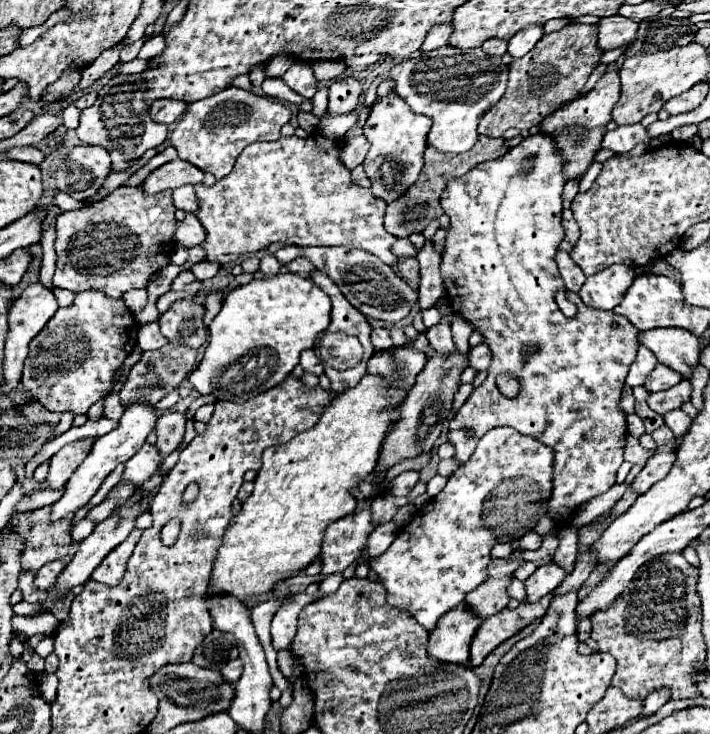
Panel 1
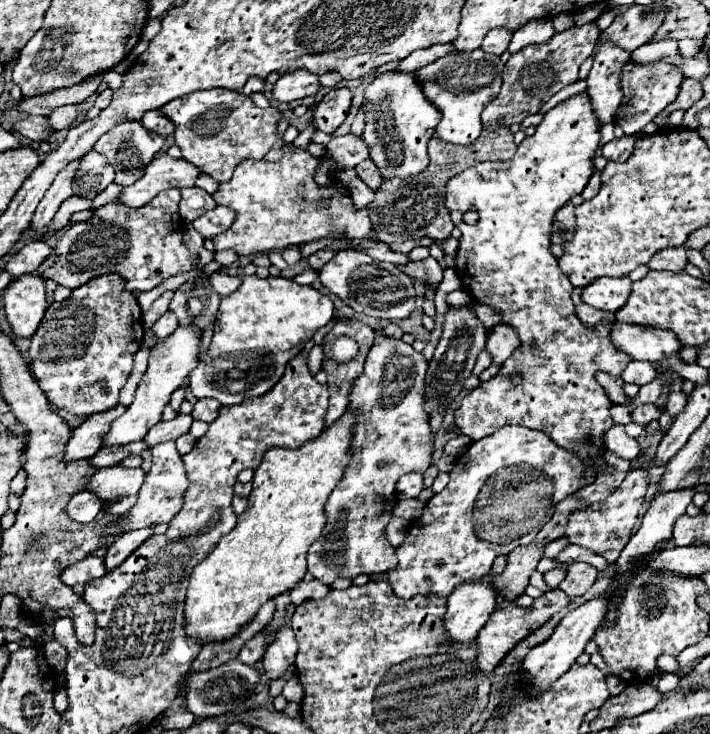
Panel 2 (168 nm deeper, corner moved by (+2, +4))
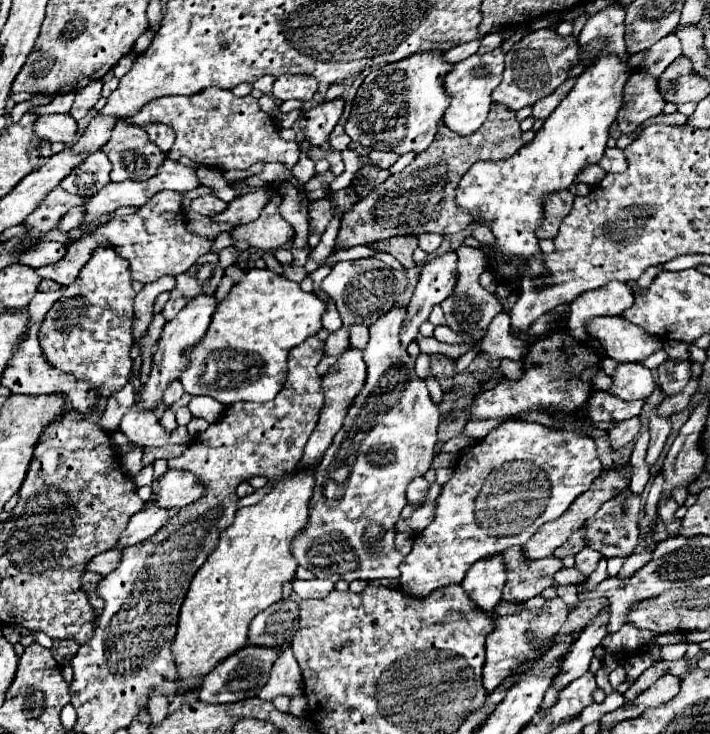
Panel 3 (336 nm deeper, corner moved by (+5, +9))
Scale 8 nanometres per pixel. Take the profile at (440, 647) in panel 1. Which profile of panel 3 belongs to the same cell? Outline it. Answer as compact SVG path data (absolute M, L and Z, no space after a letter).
M490 556L488 560L472 564L468 576L464 576L460 586L476 604L476 608L492 616L494 606L500 602L504 582L506 582L506 570L502 556Z

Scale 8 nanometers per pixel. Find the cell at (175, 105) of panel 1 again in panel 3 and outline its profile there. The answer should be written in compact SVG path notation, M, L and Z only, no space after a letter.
M148 124L148 128L144 128L150 136L150 140L162 150L162 152L168 152L174 144L174 132L170 126L166 124Z

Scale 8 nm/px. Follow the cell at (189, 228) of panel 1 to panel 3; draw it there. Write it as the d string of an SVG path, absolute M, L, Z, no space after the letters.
M256 188L248 194L242 194L238 198L234 198L228 208L224 212L220 212L220 216L212 216L214 222L228 222L228 224L248 224L252 220L258 218L260 210L264 208L264 204L268 202L268 196L262 188Z

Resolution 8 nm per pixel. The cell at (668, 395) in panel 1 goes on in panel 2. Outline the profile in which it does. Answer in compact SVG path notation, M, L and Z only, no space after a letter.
M649 403L649 405L641 405L637 407L633 413L631 413L631 421L641 425L641 427L647 427L653 419L659 419L659 415L663 413L663 409L659 409L655 403Z

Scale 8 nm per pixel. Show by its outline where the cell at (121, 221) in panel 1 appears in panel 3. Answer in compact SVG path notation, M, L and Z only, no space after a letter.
M168 190L158 192L144 206L140 206L138 212L134 212L130 216L114 216L110 222L100 224L94 230L82 232L80 238L76 238L74 242L68 244L68 252L64 254L64 258L58 260L56 264L48 264L48 266L38 268L36 270L38 276L54 280L62 286L74 282L78 272L84 268L84 264L88 264L94 248L98 248L102 242L110 242L112 248L122 258L126 258L130 262L132 280L138 280L142 284L154 282L166 274L176 276L176 274L186 272L200 256L210 252L212 240L190 234L186 230L182 198L184 196L180 192L168 192Z

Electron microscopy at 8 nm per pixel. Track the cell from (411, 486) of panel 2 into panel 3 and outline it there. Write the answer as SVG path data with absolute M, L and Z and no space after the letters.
M418 476L416 480L412 480L412 482L408 484L408 488L406 488L406 498L408 498L408 502L420 504L420 500L426 496L428 488L430 488L430 484L428 484L422 476Z

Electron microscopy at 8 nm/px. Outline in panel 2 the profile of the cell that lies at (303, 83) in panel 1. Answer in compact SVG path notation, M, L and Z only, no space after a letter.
M301 69L299 73L287 73L287 77L279 77L279 81L273 87L273 99L291 103L307 95L317 95L319 87L319 77Z

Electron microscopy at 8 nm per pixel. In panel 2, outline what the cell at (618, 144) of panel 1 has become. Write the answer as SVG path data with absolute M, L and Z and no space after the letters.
M627 135L623 139L613 139L613 141L609 141L607 145L601 147L603 157L607 161L627 161L635 141L637 141L637 137L631 137L631 135Z

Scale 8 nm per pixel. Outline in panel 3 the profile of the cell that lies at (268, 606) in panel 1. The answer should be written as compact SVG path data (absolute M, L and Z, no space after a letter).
M294 578L292 580L292 590L300 598L324 598L324 596L328 596L330 590L334 590L334 582L320 580L320 578L314 578L314 580Z

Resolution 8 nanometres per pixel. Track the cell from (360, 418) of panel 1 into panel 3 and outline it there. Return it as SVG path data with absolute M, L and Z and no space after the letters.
M298 466L288 476L272 480L262 502L236 512L232 526L220 534L220 544L192 578L172 644L178 664L178 692L198 688L200 678L220 660L244 648L252 616L282 598L282 584L290 582L298 568L290 546L304 532L308 500L312 500L312 484L316 482L314 474L316 468L300 472Z

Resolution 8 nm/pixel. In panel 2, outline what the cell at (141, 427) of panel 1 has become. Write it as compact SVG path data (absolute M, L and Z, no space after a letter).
M187 325L187 327L177 327L171 337L159 341L149 355L149 367L145 375L141 377L141 383L137 387L135 401L127 407L127 411L113 423L109 435L105 437L105 447L119 447L127 445L133 441L143 441L147 431L161 421L161 413L165 405L171 399L171 393L185 381L185 377L197 367L199 363L199 347L201 347L201 335L203 329L197 325Z

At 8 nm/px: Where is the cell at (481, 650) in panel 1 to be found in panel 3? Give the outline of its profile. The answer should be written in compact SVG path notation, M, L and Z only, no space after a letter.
M562 598L548 600L538 610L522 608L520 612L512 616L496 616L494 618L494 630L486 636L486 664L484 664L484 688L492 692L496 686L502 684L502 680L520 664L526 660L532 660L534 654L540 654L542 648L548 648L552 644L554 634L562 628L566 616L570 612L568 604Z

